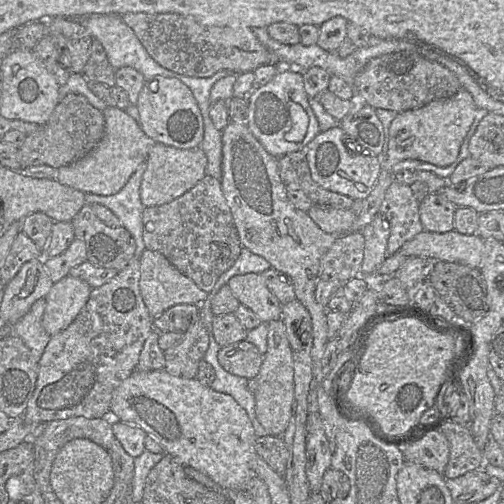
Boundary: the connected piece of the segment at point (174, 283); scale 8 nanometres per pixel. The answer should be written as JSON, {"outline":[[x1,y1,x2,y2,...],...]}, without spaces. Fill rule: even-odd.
{"outline":[[145,249,139,260,140,292,153,319,172,306,178,304,201,305,207,298,208,293,202,291,190,278,177,270,162,253]]}

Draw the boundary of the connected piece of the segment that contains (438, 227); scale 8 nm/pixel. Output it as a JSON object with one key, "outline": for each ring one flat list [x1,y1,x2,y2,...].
{"outline":[[442,194,426,195,419,203,419,216,424,231,445,233,454,230,456,209]]}

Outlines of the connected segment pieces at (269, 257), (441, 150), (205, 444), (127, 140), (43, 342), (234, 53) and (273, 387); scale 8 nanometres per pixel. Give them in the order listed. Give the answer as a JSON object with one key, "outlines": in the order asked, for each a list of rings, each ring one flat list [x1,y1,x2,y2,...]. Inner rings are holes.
{"outlines":[[[230,121,222,130,220,184,241,245,287,275,293,282,296,299,310,313,313,332,311,357,315,368,319,368,329,340,328,310,316,301,315,289,320,280,321,259,342,235,322,231,307,212,297,209,289,201,278,172,278,159,263,148,246,123]],[[460,89,449,98,437,99,428,104,398,113,389,127,387,150,381,155,381,172,370,195,363,200,363,208,356,216,351,232,361,232,379,214,389,186,394,181,394,166,407,159,420,160,437,167,451,165,458,157,460,147,473,124,478,107,466,89]],[[134,370,114,391,109,411,109,418,111,423,115,421,122,421,124,423,132,423,142,428,148,435,153,436,163,447,165,454,175,457,178,462,184,466,191,466,198,471,209,476,222,489,245,490,249,494,249,481,257,476,252,469,252,460,256,456,255,441,256,433,254,427,249,419,249,416,244,408,242,408,237,401,229,394,218,392,210,386,204,385,197,378,187,379,169,374,166,370,153,371,138,371]],[[107,107,102,111,105,118,105,134,97,146,85,157,57,170,56,180,83,193,110,196,118,193,141,163,146,161,154,142,141,129,139,124,125,110]],[[37,300,30,310,13,326,13,334,20,337,36,361,40,358,51,338,42,325,46,300]],[[125,13,122,20,134,31,148,54,162,67,190,77,207,78,221,70,238,75,260,66,278,65,278,57,246,26,205,26,175,13]],[[276,320,267,324,267,352,256,379,256,416,269,431,269,435,282,437,290,421,294,406,294,364,283,321]]]}

